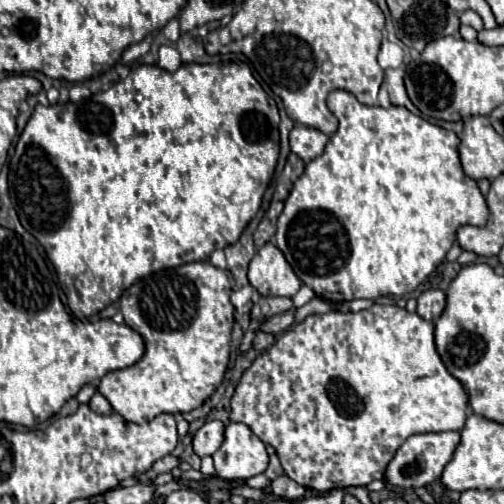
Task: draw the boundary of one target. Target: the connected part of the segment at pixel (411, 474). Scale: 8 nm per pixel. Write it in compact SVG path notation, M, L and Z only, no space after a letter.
M436 432L436 434L414 434L396 452L394 460L388 464L386 480L400 488L420 488L442 476L444 466L452 460L456 446L460 444L460 432Z

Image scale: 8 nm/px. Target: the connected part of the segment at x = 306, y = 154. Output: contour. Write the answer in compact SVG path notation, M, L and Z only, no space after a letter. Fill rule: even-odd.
M296 124L290 132L290 148L296 156L300 156L304 162L314 160L324 152L324 146L328 142L328 136L320 130L306 128L302 124Z

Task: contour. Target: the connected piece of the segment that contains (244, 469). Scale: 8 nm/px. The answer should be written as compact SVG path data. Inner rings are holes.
M230 422L222 446L212 454L214 468L224 480L246 480L262 474L268 466L264 442L246 424Z

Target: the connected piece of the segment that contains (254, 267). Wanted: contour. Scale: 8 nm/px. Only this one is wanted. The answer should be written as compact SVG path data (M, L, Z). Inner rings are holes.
M264 244L250 262L248 270L250 284L262 296L288 296L292 298L302 286L300 278L294 274L292 266L286 262L284 254L276 244Z

